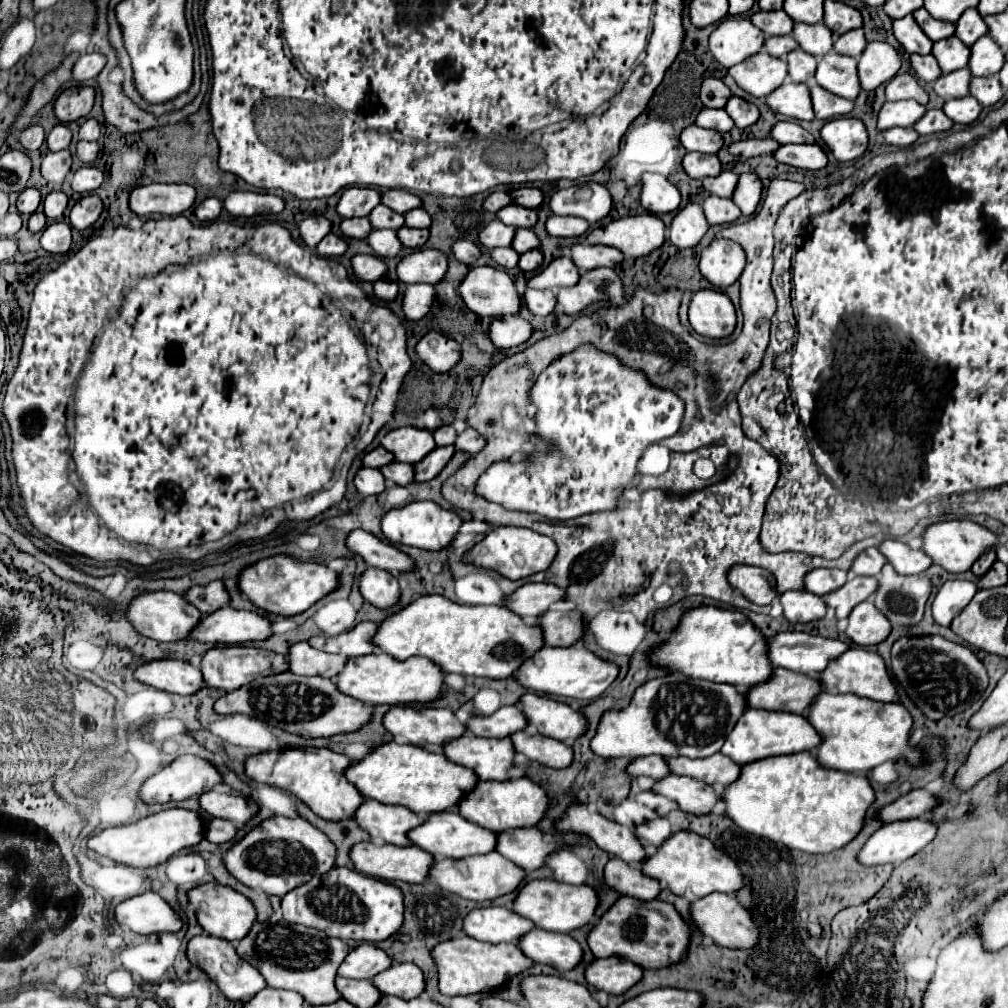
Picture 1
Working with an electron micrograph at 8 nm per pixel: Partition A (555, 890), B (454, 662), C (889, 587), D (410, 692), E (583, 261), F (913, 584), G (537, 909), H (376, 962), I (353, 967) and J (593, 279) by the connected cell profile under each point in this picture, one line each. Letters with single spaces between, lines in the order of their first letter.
A G
B
C F
D
E
H I
J

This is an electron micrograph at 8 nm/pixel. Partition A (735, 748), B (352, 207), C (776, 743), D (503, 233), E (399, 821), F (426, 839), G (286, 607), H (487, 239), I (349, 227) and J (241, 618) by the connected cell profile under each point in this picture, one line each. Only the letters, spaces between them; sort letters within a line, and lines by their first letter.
A C
B
D H
E
F
G
I
J

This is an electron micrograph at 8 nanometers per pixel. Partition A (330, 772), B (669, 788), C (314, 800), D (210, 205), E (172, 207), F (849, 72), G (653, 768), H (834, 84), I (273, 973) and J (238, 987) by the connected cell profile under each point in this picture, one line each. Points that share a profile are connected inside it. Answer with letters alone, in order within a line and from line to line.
A C
B
D
E
F H
G
I
J

